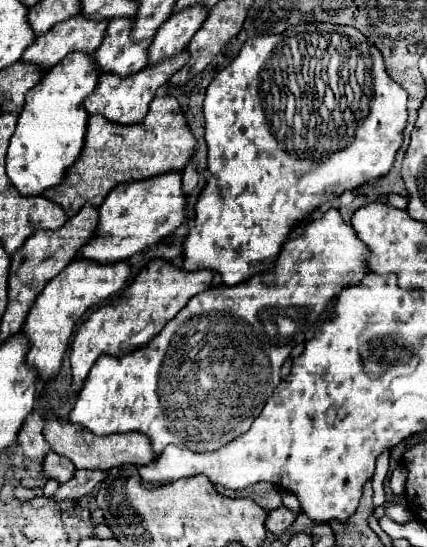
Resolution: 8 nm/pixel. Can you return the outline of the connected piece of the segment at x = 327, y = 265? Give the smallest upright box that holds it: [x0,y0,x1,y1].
[70,209,370,455]

